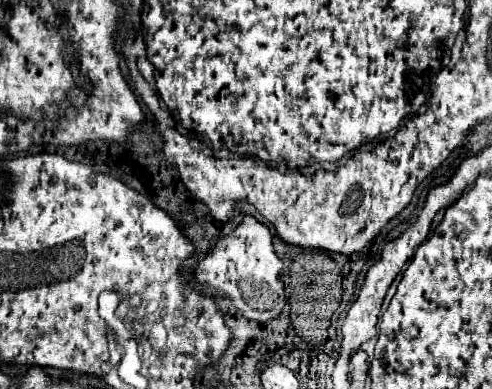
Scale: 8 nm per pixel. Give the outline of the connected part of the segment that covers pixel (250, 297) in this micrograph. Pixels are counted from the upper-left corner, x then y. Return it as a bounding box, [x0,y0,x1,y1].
[194,217,286,323]

